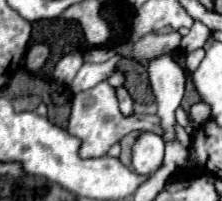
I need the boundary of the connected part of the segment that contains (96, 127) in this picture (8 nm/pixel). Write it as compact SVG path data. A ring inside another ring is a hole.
M101 82L101 84L97 84L91 90L85 90L85 92L75 94L67 132L69 134L75 134L77 138L83 140L83 146L81 146L81 156L83 158L97 158L97 156L107 154L109 148L115 142L119 142L131 130L145 130L145 132L153 132L153 134L163 136L163 128L159 126L159 118L157 116L141 116L139 114L139 116L125 118L119 112L117 94L115 94L115 90L107 82Z

